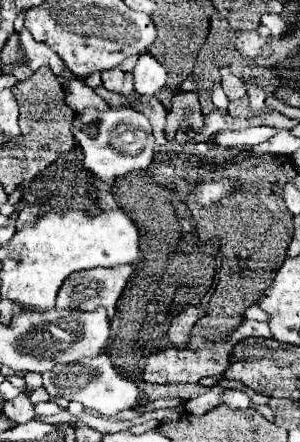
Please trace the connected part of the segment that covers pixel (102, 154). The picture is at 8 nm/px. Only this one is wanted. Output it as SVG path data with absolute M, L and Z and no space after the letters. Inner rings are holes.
M83 109L74 117L73 135L85 155L83 167L105 183L113 183L115 179L125 177L131 171L147 169L153 163L153 151L151 151L153 133L149 119L133 109L109 109L109 111ZM84 126L95 128L85 131Z

